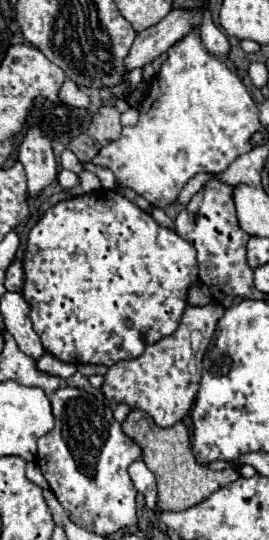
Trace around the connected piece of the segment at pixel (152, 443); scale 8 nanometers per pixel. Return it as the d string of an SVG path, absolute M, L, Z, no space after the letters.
M132 410L122 422L122 430L142 448L142 460L154 472L158 480L158 506L160 510L186 510L200 504L218 488L234 482L240 472L236 468L226 468L222 472L212 472L206 466L198 464L188 442L188 430L182 422L176 422L170 428L160 428L146 416L142 410Z

